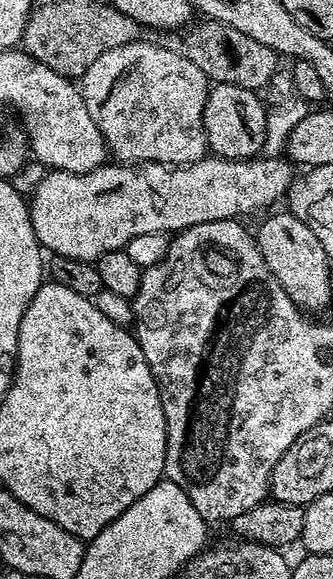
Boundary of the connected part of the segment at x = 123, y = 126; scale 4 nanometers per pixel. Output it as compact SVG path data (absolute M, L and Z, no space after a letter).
M139 39L126 46L114 46L114 50L106 50L106 54L94 58L92 65L78 80L86 110L90 110L94 126L98 126L109 153L117 161L169 166L197 164L209 155L204 129L204 107L210 87L208 75L177 52L161 48L156 42L144 43L143 39Z

